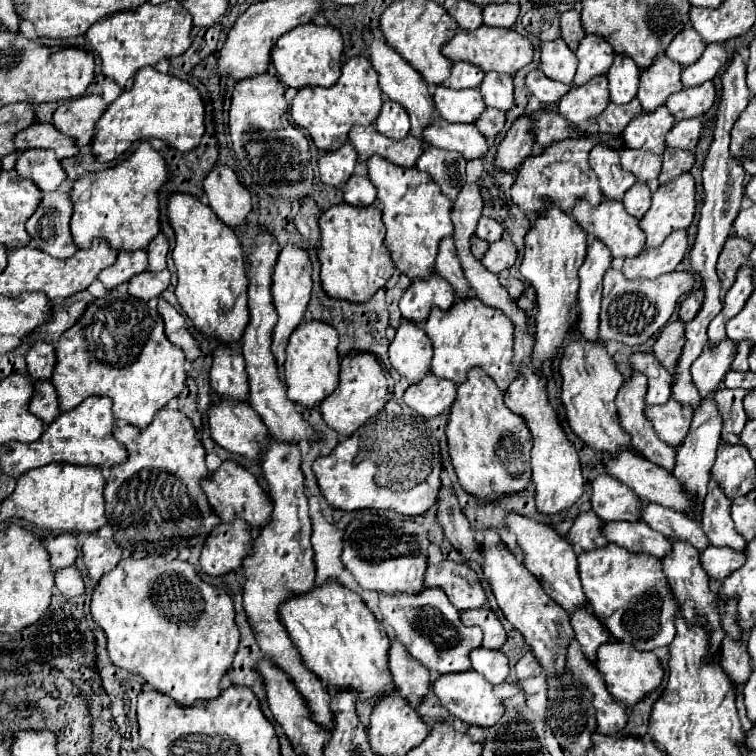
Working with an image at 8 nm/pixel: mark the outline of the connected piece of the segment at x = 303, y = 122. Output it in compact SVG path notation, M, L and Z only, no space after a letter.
M351 57L341 65L341 77L333 87L301 87L297 89L297 95L291 103L291 117L295 125L303 127L317 149L321 151L333 151L339 149L351 125L371 125L375 121L375 115L379 115L379 109L383 105L383 93L379 89L379 73L371 67L367 57Z

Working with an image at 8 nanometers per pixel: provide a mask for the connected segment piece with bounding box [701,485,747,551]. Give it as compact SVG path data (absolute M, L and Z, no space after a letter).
M717 485L711 487L705 497L701 527L713 545L719 545L719 547L727 545L737 551L743 551L747 547L747 541L735 531L729 515L729 507L731 507L731 501L723 493L723 489Z

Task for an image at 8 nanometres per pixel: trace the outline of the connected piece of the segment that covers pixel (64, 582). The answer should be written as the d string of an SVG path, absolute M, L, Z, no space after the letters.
M75 565L55 571L55 589L65 597L77 597L85 591L81 573L77 571Z

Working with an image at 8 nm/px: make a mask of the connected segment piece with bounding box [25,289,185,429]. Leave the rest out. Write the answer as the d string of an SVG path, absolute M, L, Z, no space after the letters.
M111 289L89 303L79 321L61 335L57 349L37 341L29 347L25 361L35 381L49 379L53 373L51 381L59 393L61 411L77 407L89 395L105 395L113 401L113 417L117 421L141 429L185 387L185 355L181 347L175 347L165 337L163 319L157 309L119 289Z

